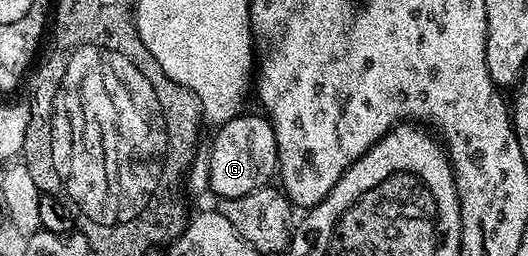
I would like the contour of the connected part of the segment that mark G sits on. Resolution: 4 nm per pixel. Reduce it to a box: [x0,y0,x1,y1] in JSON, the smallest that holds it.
[208,112,278,199]

